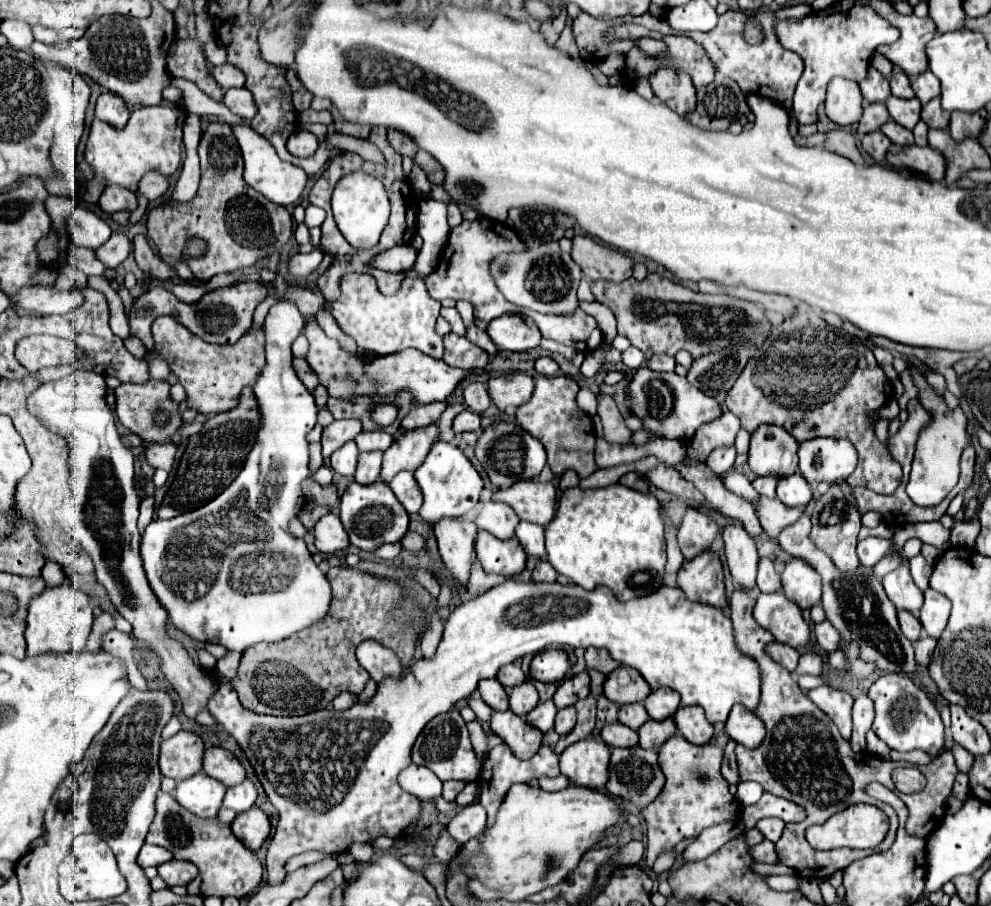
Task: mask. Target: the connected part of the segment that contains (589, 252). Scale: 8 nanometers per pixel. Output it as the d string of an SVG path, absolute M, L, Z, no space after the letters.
M587 235L573 237L571 257L591 281L621 283L631 277L633 261L629 255L603 247Z

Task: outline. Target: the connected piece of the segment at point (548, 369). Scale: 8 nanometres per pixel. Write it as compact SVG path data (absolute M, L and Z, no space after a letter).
M539 357L535 361L535 371L541 373L541 375L557 375L559 373L559 365L551 357Z

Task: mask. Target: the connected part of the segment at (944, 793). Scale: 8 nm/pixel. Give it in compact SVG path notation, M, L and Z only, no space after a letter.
M943 751L941 755L937 755L929 765L921 767L921 773L927 779L927 785L921 793L913 793L913 795L903 795L899 793L899 797L905 801L907 809L909 809L909 819L907 819L907 833L913 837L929 837L929 833L933 833L933 829L937 829L937 825L941 825L943 817L945 817L945 801L951 795L953 789L953 781L957 775L957 767L955 767L955 759L949 751Z

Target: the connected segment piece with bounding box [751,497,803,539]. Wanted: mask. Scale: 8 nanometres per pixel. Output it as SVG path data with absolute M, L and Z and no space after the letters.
M759 497L759 501L755 501L751 505L753 505L753 509L757 513L757 519L759 519L759 523L761 523L763 531L767 533L769 539L777 539L779 533L787 525L793 525L803 515L803 509L787 507L779 499Z

